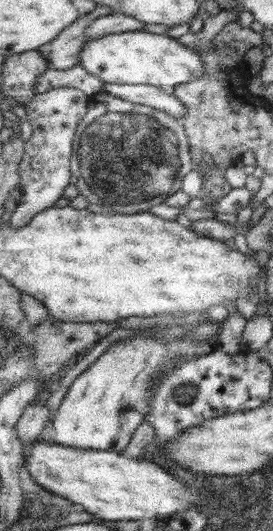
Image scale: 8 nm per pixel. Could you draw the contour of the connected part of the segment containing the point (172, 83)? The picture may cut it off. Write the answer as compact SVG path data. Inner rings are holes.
M146 31L110 35L89 45L85 44L81 52L81 65L106 83L140 84L172 89L203 78L207 74L207 63L203 61L199 51L165 34L151 34Z

